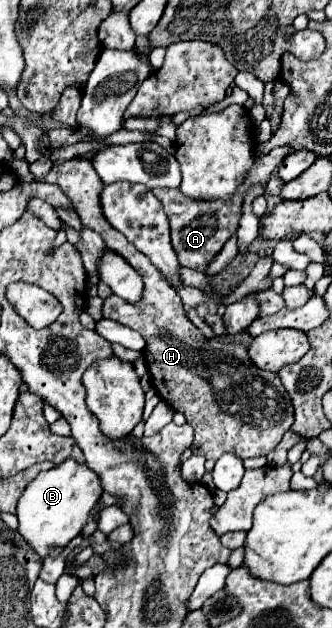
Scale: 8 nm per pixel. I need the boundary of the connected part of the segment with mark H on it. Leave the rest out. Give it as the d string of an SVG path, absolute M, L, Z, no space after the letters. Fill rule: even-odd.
M73 158L55 164L47 176L35 178L35 182L49 182L59 186L71 200L81 222L97 230L107 248L121 254L141 274L145 284L143 298L133 304L111 294L103 300L103 318L113 318L137 330L145 338L143 354L147 356L151 386L163 402L167 402L175 412L181 412L187 418L187 424L193 426L193 454L215 460L221 458L223 452L235 454L239 458L267 456L293 424L293 404L281 386L279 376L259 370L251 362L247 346L239 342L227 342L219 336L205 338L203 332L189 322L181 298L173 286L161 276L151 260L145 258L145 254L141 254L123 234L105 222L99 204L103 182L97 178L97 174L93 174L89 160Z

